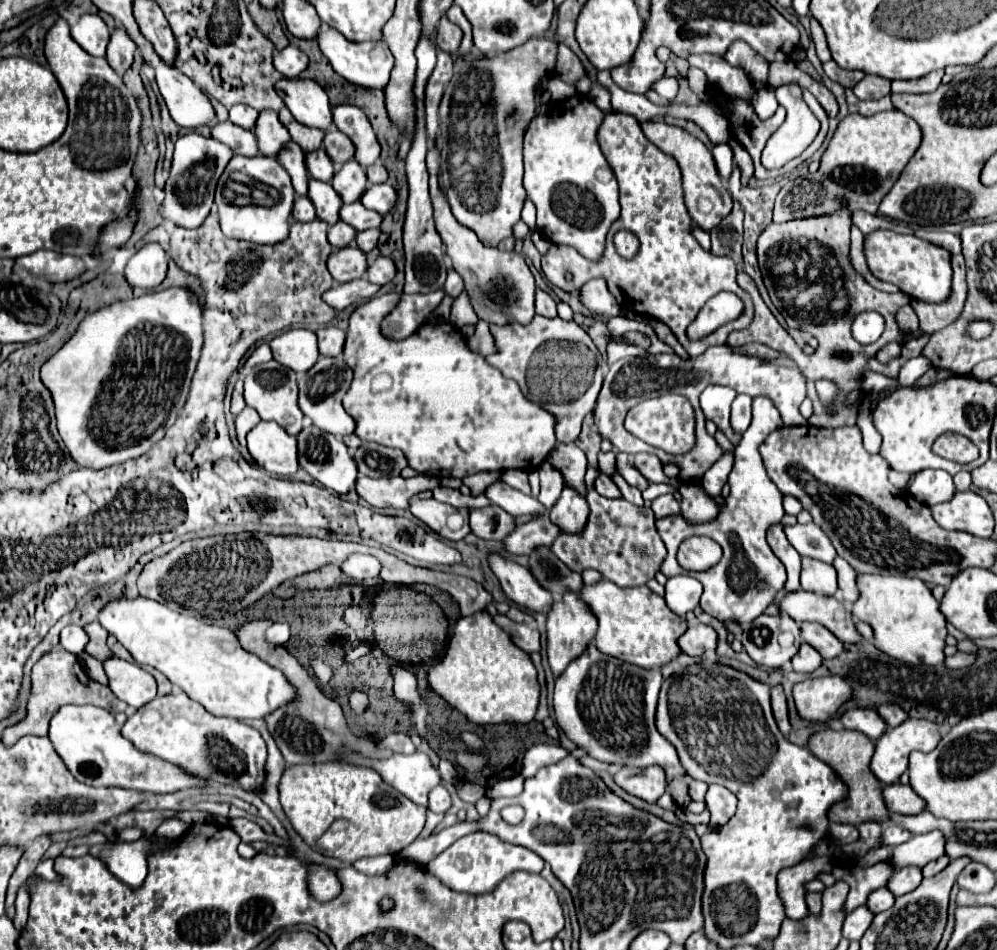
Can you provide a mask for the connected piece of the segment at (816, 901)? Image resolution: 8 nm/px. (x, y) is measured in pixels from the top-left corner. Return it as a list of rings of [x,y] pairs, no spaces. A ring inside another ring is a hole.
[[[808,893],[806,895],[806,905],[812,915],[820,915],[822,911],[822,895],[820,893]]]

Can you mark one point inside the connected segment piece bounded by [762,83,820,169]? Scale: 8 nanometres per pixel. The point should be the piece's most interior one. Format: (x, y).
(801, 126)

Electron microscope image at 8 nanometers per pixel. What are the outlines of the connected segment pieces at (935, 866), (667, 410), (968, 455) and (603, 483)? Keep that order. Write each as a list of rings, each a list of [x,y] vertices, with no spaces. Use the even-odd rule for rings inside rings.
[[[948,855],[938,857],[936,861],[930,861],[928,865],[924,865],[924,867],[922,867],[922,873],[924,873],[924,877],[934,877],[934,875],[940,873],[948,863],[950,863],[950,857],[948,857]]]
[[[662,395],[648,401],[638,403],[632,407],[626,415],[626,429],[646,441],[648,445],[654,445],[670,455],[684,455],[688,453],[696,443],[696,431],[694,431],[694,409],[686,397],[680,395]]]
[[[947,432],[938,437],[934,443],[934,451],[958,463],[970,463],[979,456],[978,448],[968,437],[954,432]]]
[[[600,473],[600,477],[596,479],[596,491],[598,491],[600,495],[608,497],[608,499],[620,499],[620,497],[622,497],[620,489],[616,487],[616,483],[614,483],[608,475],[604,475],[604,473]]]

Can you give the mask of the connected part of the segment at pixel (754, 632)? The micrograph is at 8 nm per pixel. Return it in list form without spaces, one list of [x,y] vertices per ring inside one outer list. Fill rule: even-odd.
[[[760,615],[744,625],[740,641],[758,665],[778,669],[796,655],[800,629],[786,615]]]

